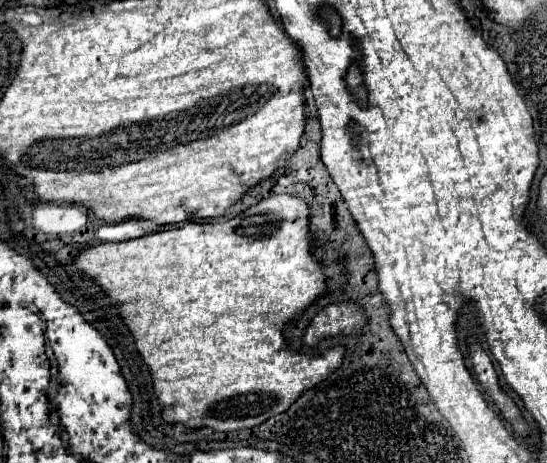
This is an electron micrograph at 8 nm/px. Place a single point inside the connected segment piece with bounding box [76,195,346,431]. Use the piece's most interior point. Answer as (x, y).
(207, 303)

